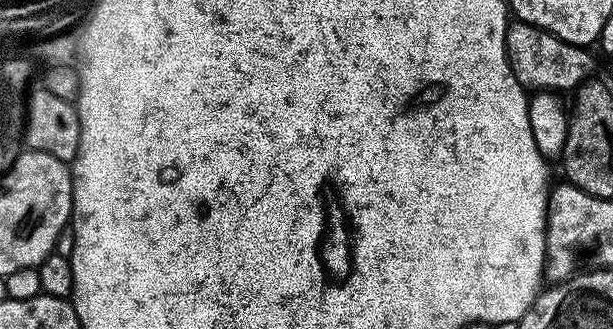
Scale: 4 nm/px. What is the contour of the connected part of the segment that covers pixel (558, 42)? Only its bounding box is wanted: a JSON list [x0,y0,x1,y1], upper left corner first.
[505,21,594,93]

